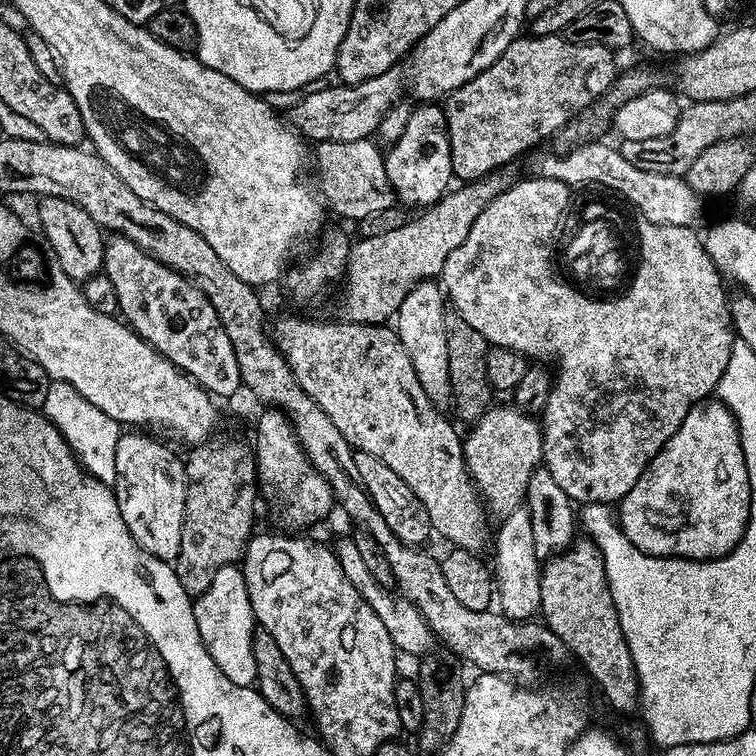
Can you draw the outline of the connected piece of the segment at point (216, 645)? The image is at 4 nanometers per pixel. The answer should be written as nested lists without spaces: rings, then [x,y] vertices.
[[[236,564],[219,568],[208,589],[195,597],[192,609],[194,622],[198,622],[198,634],[218,670],[222,670],[222,674],[226,674],[226,678],[238,686],[253,687],[256,683],[256,667],[252,635],[258,630],[258,625],[243,571]]]

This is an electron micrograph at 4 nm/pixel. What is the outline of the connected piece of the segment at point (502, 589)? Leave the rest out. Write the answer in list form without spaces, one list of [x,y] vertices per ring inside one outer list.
[[[527,507],[515,508],[510,515],[503,517],[499,524],[500,529],[497,532],[495,529],[494,532],[494,548],[496,544],[494,592],[498,597],[498,608],[506,618],[528,622],[540,610],[542,560],[534,550],[534,530],[530,526]]]

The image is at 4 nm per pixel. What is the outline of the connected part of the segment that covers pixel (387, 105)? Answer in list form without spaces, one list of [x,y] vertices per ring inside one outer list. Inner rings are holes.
[[[391,71],[354,85],[340,82],[337,83],[337,88],[317,87],[315,90],[305,91],[299,97],[301,100],[289,110],[288,116],[286,112],[287,123],[295,128],[305,141],[316,144],[358,142],[375,137],[386,112],[401,99],[400,87],[403,86],[404,80],[396,75],[395,71]]]

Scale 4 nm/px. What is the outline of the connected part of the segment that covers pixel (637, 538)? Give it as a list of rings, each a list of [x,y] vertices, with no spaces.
[[[709,398],[699,400],[689,410],[686,418],[682,418],[682,426],[678,426],[678,430],[665,442],[662,450],[658,450],[658,454],[648,463],[646,470],[638,478],[638,482],[634,482],[632,489],[619,500],[618,523],[626,534],[626,538],[630,538],[630,542],[635,548],[642,550],[647,556],[678,556],[681,560],[717,560],[723,556],[728,556],[736,549],[738,542],[742,542],[742,538],[746,534],[746,526],[750,518],[750,502],[753,498],[754,493],[750,490],[750,482],[746,474],[746,462],[742,454],[740,431],[736,425],[734,414],[718,398]]]

